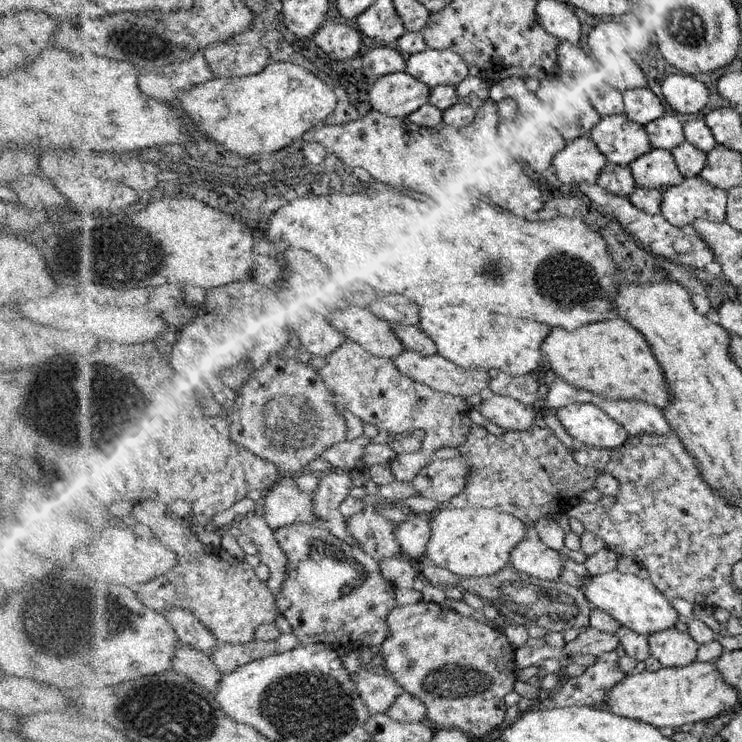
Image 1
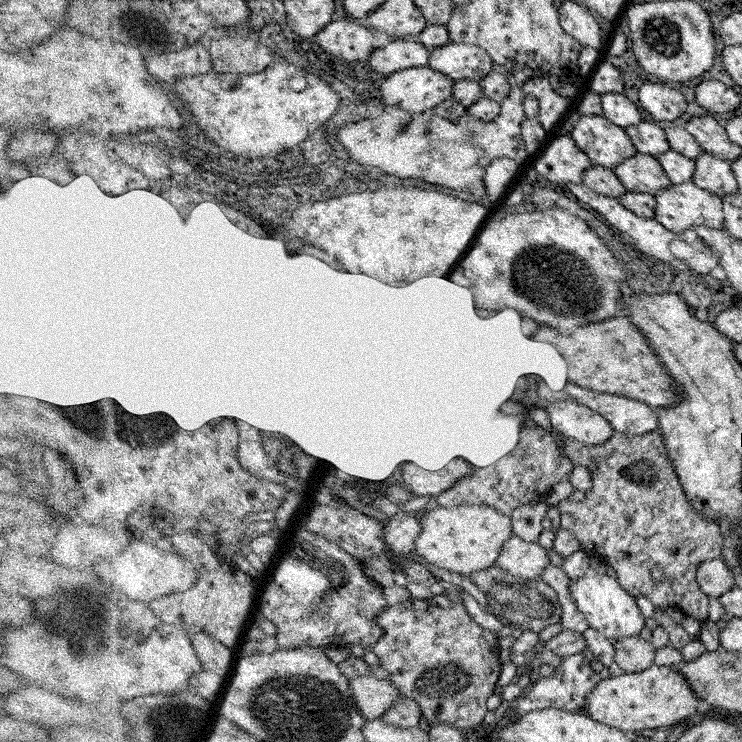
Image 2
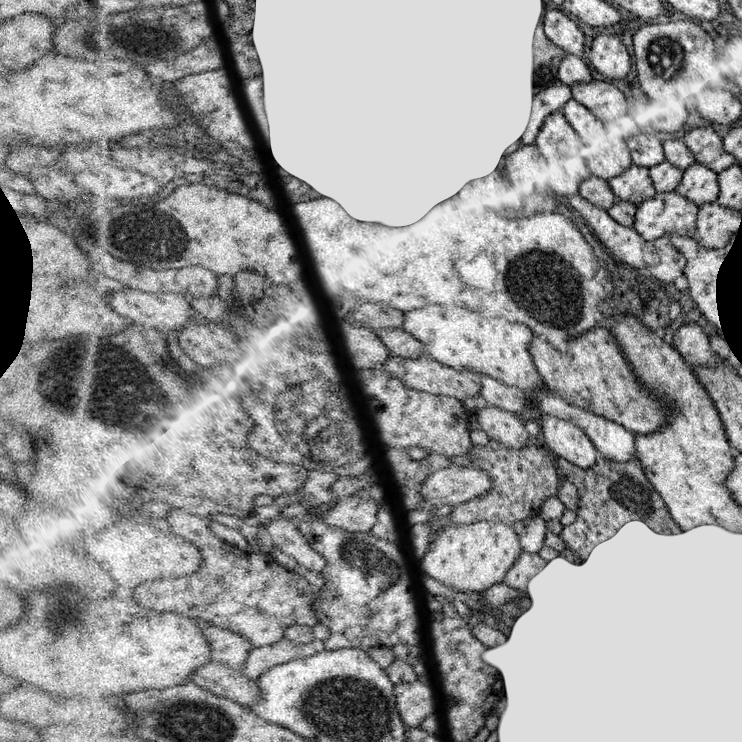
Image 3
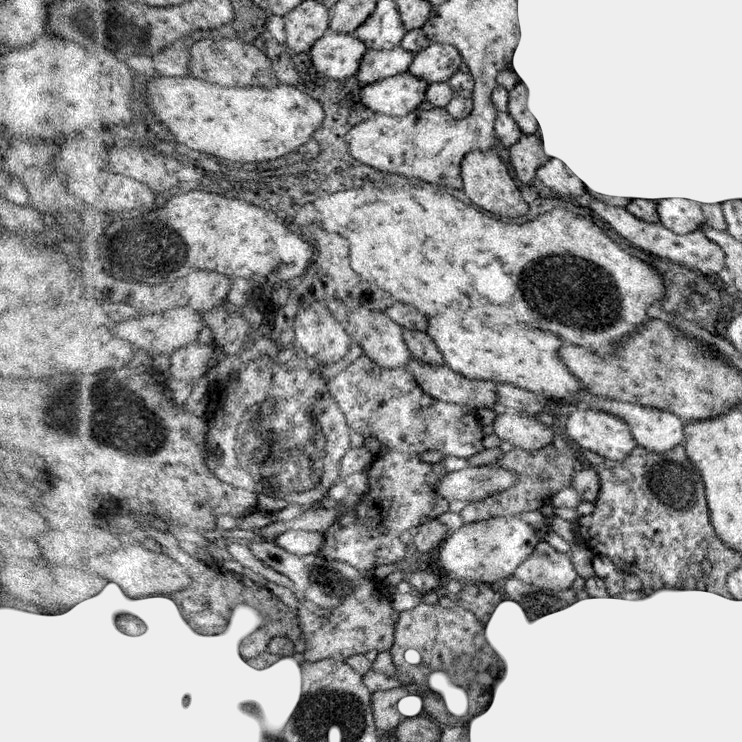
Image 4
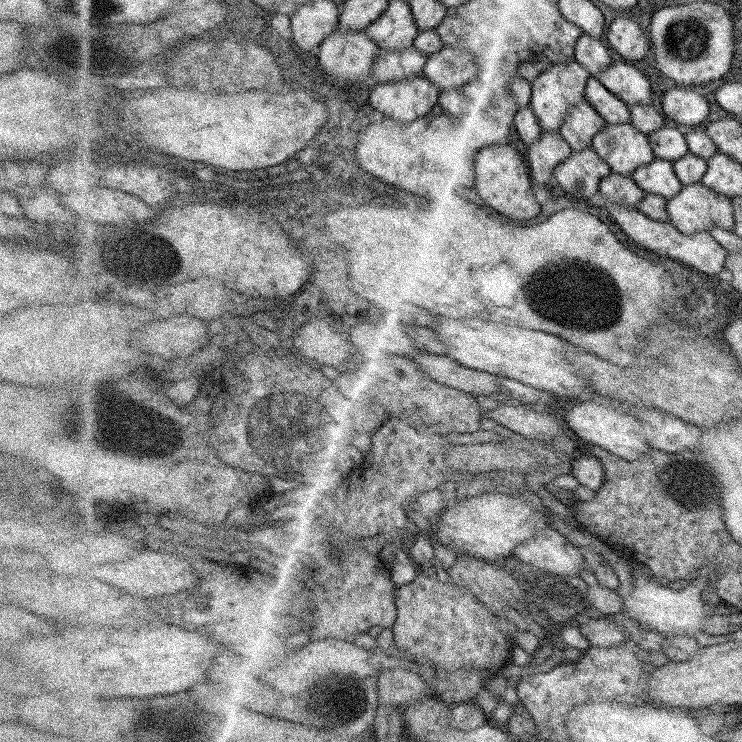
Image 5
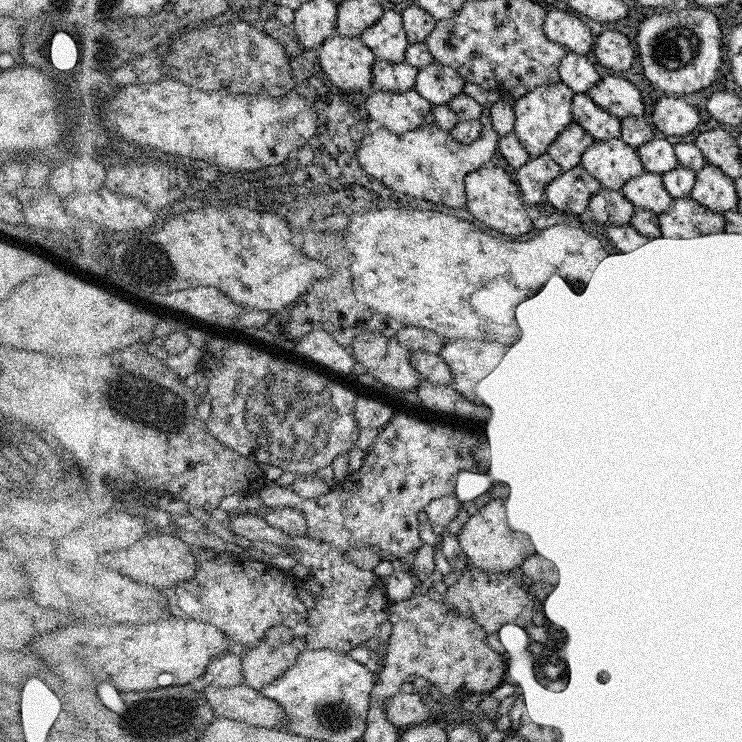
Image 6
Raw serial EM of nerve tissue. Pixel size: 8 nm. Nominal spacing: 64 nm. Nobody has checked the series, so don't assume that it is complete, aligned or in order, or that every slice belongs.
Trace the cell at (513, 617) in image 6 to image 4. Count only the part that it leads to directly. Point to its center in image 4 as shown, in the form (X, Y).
(486, 602)

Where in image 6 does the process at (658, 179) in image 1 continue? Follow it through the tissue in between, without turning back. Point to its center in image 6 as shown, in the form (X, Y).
(648, 192)

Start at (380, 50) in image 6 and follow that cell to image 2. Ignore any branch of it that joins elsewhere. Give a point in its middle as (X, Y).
(398, 17)

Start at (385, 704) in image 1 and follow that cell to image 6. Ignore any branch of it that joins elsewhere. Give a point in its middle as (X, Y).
(406, 710)

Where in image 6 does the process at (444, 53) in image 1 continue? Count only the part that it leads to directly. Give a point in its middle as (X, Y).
(440, 85)

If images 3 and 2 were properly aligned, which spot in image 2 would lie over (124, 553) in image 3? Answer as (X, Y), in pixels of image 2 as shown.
(142, 573)

